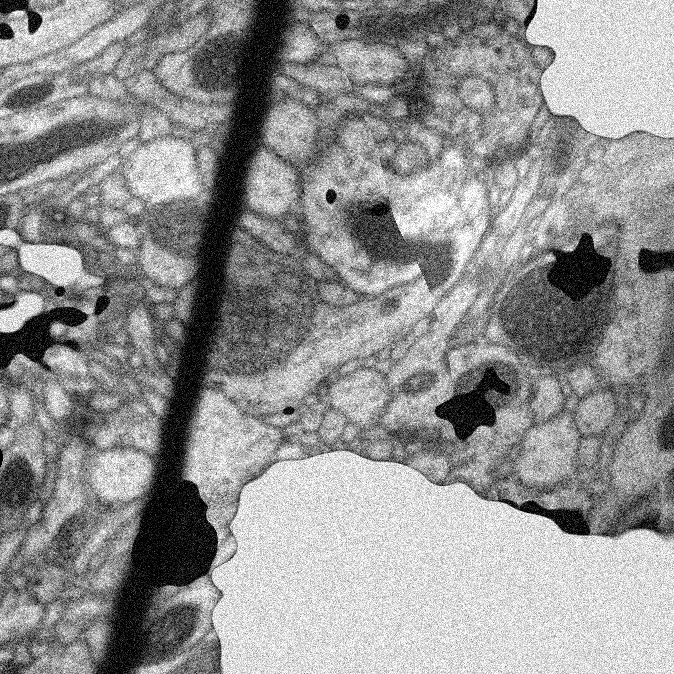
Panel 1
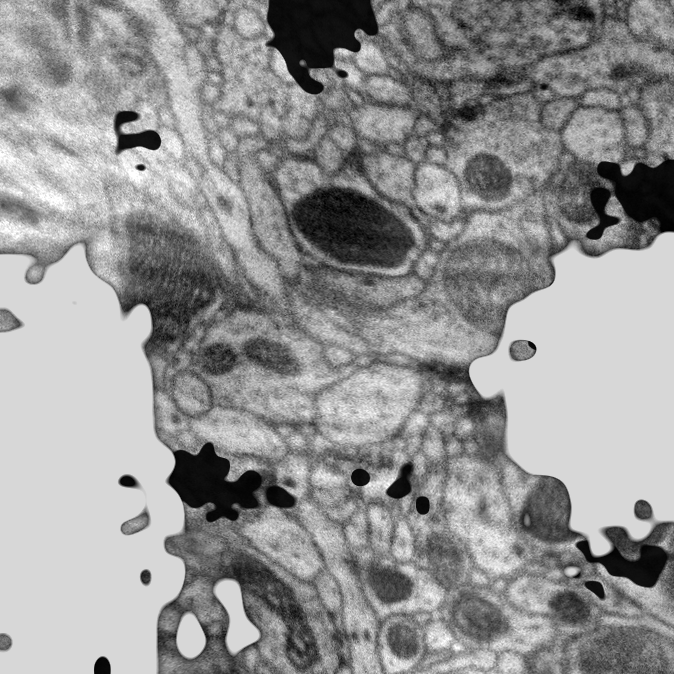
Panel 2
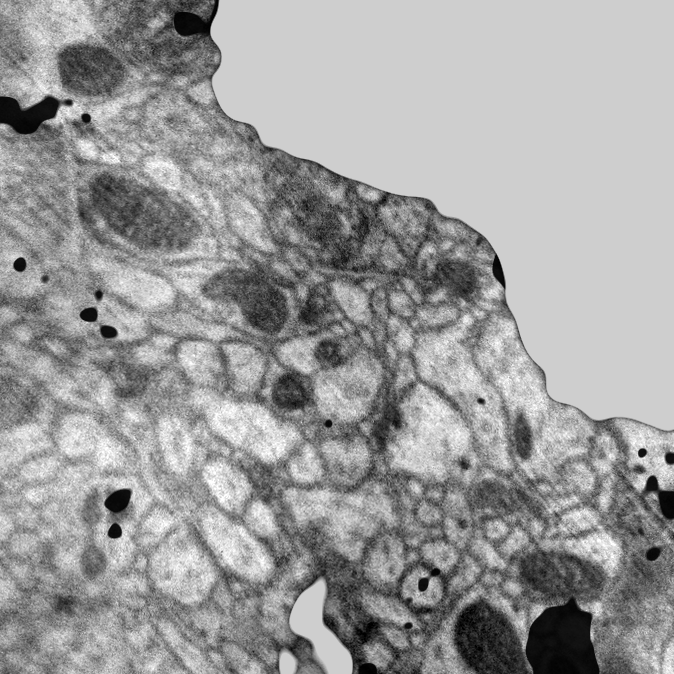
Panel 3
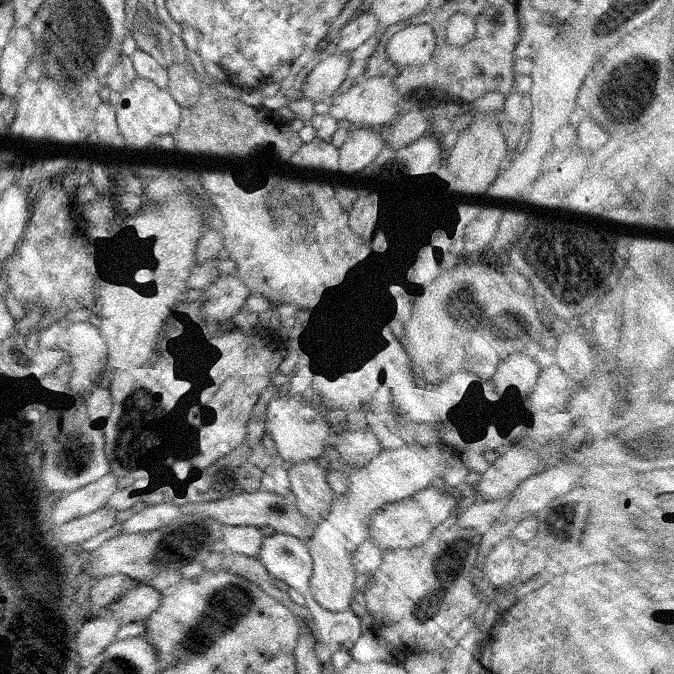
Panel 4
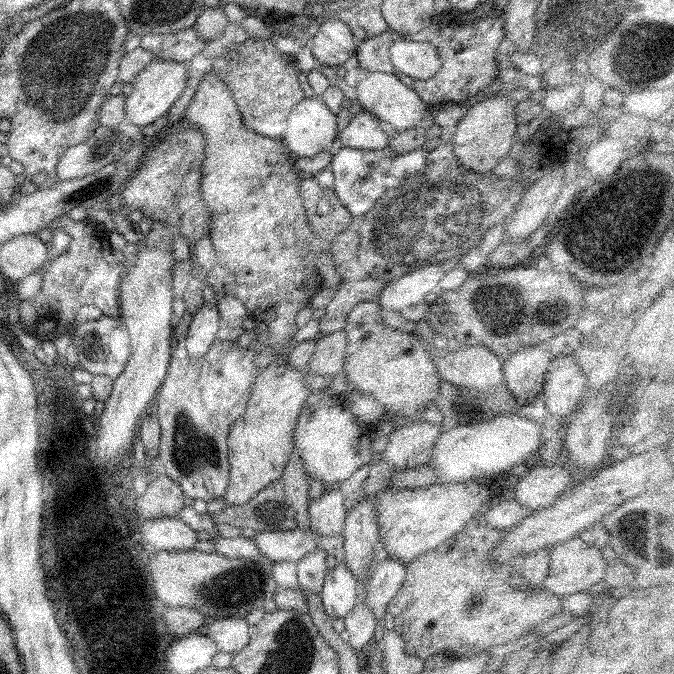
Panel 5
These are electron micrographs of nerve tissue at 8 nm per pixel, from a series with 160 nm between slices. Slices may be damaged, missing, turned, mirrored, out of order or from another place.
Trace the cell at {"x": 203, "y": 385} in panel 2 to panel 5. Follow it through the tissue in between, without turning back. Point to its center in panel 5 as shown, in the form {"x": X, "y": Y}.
{"x": 522, "y": 376}

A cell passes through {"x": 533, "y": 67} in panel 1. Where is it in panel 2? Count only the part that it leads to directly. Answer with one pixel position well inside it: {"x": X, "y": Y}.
{"x": 251, "y": 87}

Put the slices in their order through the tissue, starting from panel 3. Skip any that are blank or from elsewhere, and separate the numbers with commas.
3, 5, 4, 2, 1

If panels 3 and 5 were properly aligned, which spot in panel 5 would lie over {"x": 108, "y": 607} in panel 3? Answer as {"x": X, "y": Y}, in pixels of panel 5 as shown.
{"x": 660, "y": 591}

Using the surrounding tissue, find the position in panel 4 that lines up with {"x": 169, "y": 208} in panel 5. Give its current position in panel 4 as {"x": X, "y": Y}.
{"x": 166, "y": 190}

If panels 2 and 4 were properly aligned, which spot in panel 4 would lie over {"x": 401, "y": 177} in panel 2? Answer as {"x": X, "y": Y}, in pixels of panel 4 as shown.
{"x": 347, "y": 145}

